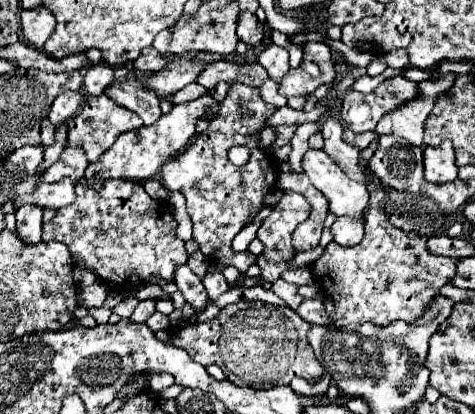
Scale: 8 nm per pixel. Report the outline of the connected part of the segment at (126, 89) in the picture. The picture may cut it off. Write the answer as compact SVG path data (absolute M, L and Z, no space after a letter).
M137 78L113 82L113 84L109 84L109 88L105 88L105 94L119 106L141 116L141 120L145 124L153 124L161 116L159 98L155 96L155 92L151 88L141 84Z

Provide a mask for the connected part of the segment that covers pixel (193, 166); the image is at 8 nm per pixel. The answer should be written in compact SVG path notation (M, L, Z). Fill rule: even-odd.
M233 84L227 98L221 102L221 110L209 122L209 128L199 134L183 154L175 156L161 168L163 186L171 192L181 192L187 200L187 212L193 220L193 240L209 262L223 262L245 272L255 264L257 256L251 252L233 252L231 240L239 234L251 214L257 214L263 206L267 192L275 188L279 170L265 150L257 148L259 134L265 128L265 116L271 116L275 108L269 108L259 96L257 88L245 84ZM231 146L249 146L251 158L243 166L233 166L227 158Z

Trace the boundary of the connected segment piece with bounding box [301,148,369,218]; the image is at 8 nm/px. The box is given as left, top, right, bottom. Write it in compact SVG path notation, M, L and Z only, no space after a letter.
M307 150L303 160L303 174L311 184L329 200L329 212L335 216L363 216L369 204L369 192L365 184L349 180L339 164L329 158L325 150Z

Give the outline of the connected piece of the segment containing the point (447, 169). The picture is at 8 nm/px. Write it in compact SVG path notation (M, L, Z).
M443 140L437 148L425 148L423 150L423 164L425 164L425 180L433 184L445 184L457 178L457 166L455 166L455 154L449 140Z

